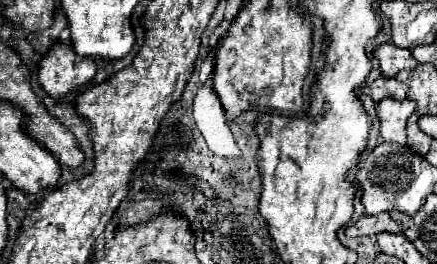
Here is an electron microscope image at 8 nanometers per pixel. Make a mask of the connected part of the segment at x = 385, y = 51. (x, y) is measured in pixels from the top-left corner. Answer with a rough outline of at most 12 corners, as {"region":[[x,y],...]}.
{"region":[[381,44],[373,54],[385,78],[419,64],[411,50]]}

